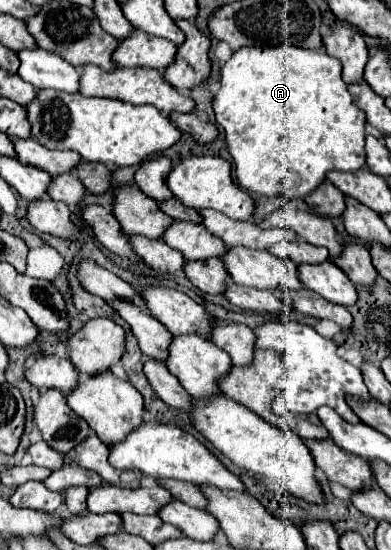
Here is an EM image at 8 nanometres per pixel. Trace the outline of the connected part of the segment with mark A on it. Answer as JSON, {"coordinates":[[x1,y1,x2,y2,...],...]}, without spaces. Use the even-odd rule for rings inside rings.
{"coordinates":[[294,45,242,47,234,51,220,69,220,91,214,95,212,109,226,133,226,147,236,163,238,183,258,195,302,199,326,179,328,171,356,171,364,165,366,117,354,105,342,81,340,61,324,51]]}

